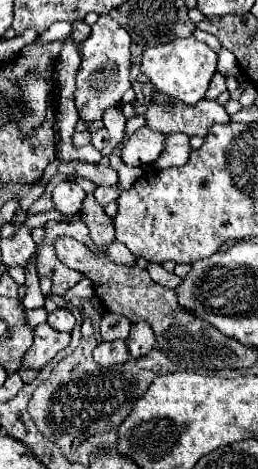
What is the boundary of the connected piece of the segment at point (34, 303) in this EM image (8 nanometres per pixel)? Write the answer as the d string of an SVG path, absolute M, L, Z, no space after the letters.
M32 258L25 267L25 276L26 294L21 302L26 309L37 309L45 303L45 298L40 289L36 266Z

